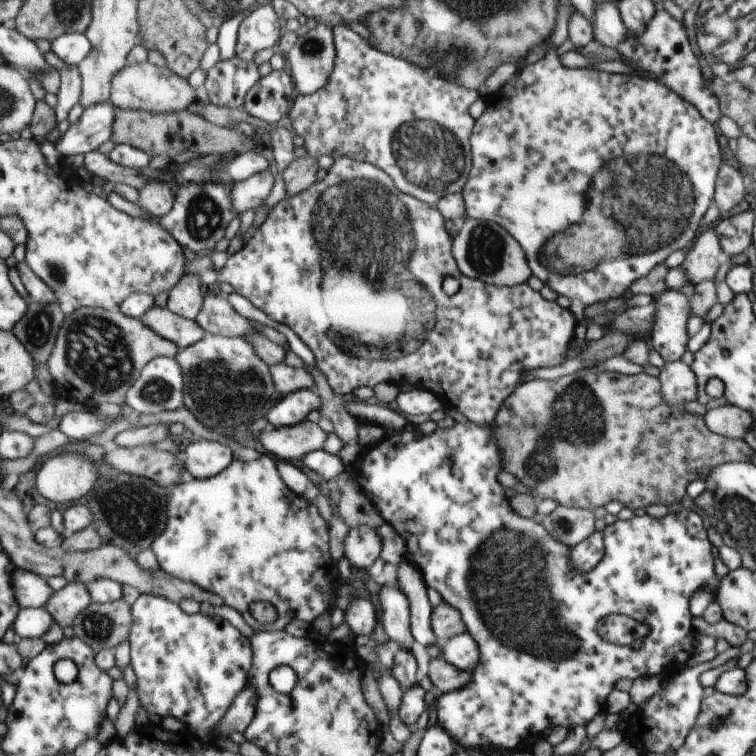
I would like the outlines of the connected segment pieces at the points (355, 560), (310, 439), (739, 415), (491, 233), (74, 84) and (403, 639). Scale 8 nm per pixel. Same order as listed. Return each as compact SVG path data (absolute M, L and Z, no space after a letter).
M361 525L350 528L343 538L343 554L350 566L368 569L381 552L381 538L376 528Z
M305 422L291 428L274 428L258 434L262 446L278 460L301 460L305 454L321 451L327 434L317 423Z
M721 404L717 408L707 409L702 418L710 431L725 438L742 440L754 426L752 415L733 405Z
M465 216L456 231L452 254L461 274L467 278L477 279L493 286L512 287L525 283L531 276L523 249L502 226L495 222Z
M66 65L59 70L61 88L56 104L56 115L59 121L69 120L71 110L80 104L83 80L78 65Z
M397 579L393 580L393 584L383 585L378 591L378 599L381 609L379 620L386 636L393 640L399 649L411 653L413 636L410 630L409 607Z

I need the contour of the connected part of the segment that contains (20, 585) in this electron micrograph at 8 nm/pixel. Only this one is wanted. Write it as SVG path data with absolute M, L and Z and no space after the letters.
M17 566L13 570L13 586L16 587L17 602L23 609L29 607L46 609L51 596L55 594L45 577Z

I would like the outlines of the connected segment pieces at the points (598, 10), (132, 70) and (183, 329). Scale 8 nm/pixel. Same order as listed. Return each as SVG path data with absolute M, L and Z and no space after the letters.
M593 2L592 38L614 49L627 38L625 25L615 3Z
M148 60L142 63L128 63L121 72L117 72L112 82L111 101L115 106L122 109L173 114L173 112L186 111L190 104L197 104L199 100L197 89L189 86L187 78L175 75L167 67L155 66L155 64Z
M156 304L155 308L151 308L151 312L147 312L140 319L145 326L152 327L163 338L176 342L181 351L201 342L207 334L196 320L183 318L169 310L168 306L163 308Z

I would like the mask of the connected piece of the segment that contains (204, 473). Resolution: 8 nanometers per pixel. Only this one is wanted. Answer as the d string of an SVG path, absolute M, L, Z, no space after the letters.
M198 439L187 446L182 453L188 478L209 478L223 472L234 459L234 452L211 440Z

